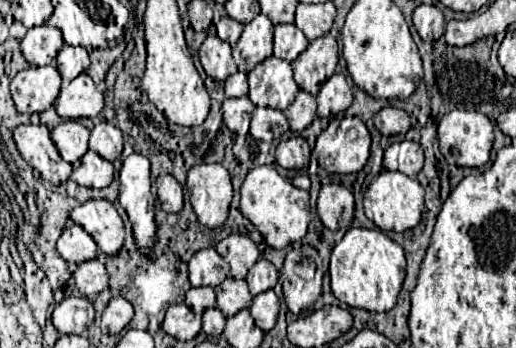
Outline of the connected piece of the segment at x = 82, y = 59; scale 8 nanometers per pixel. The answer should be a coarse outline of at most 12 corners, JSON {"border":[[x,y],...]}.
{"border":[[65,45],[57,55],[63,87],[87,67],[83,47]]}

